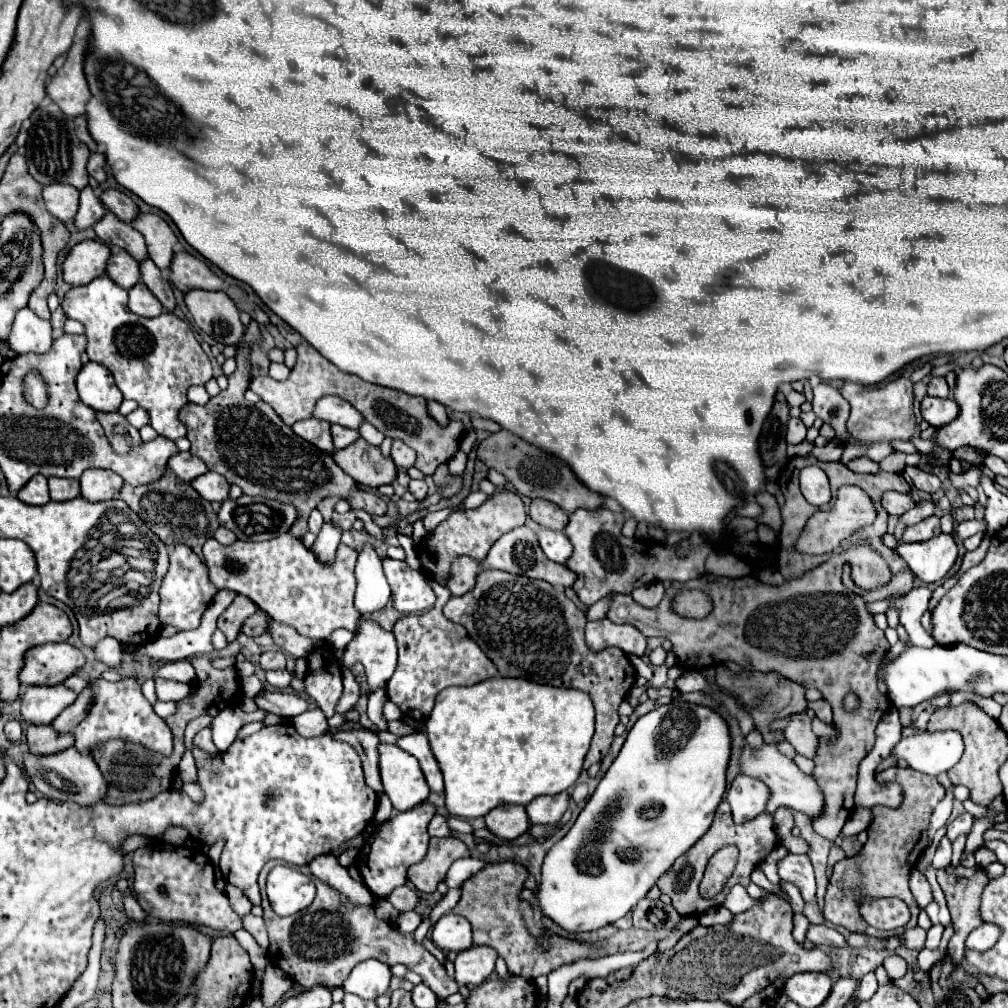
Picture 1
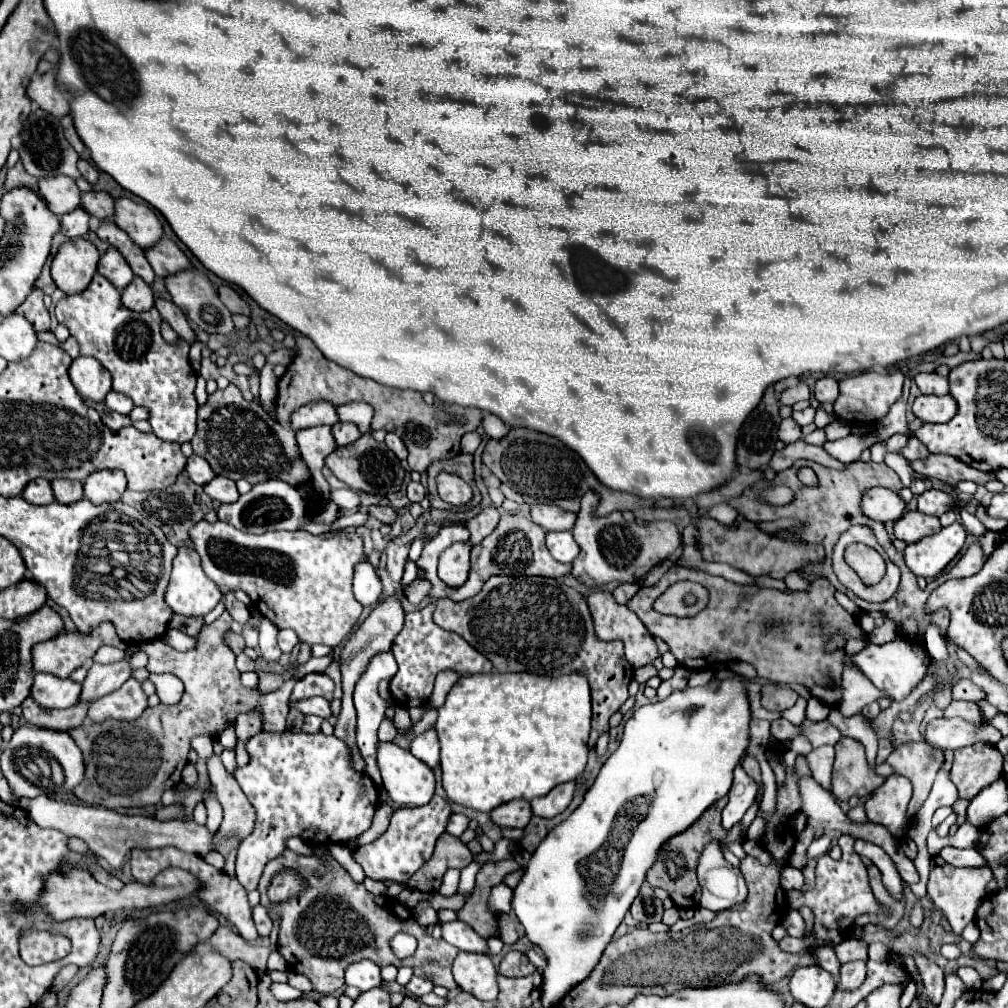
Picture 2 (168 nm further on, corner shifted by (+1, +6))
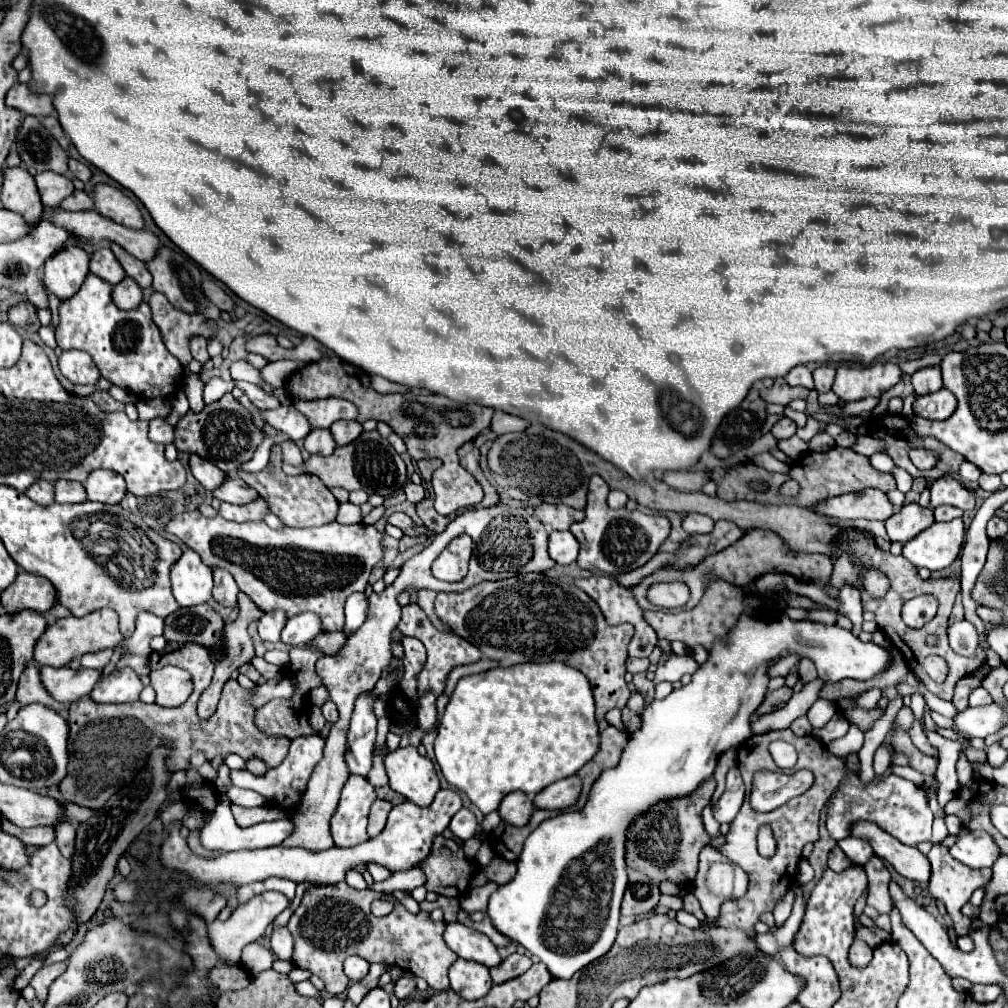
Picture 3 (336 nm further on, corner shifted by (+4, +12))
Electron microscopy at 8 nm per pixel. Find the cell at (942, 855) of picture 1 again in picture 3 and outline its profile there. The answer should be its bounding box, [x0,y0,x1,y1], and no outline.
[950,828,1000,868]

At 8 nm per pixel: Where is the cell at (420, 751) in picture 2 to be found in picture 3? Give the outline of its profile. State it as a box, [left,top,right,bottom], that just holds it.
[416,694,436,732]

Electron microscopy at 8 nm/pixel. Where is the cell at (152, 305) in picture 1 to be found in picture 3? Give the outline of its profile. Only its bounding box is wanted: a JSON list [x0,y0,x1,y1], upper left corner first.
[112,276,142,310]

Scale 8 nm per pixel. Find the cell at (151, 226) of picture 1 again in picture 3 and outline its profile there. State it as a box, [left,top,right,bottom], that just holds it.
[94,184,144,230]

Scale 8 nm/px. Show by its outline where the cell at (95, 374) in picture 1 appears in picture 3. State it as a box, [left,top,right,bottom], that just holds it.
[60,352,100,384]

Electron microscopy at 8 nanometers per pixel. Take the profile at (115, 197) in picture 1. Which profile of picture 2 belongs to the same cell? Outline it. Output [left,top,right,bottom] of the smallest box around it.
[81,192,113,220]

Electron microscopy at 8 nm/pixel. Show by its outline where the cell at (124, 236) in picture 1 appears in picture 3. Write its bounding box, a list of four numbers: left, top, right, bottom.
[110,242,152,288]

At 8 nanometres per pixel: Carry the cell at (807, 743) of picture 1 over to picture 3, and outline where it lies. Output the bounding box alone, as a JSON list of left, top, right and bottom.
[812,712,850,744]

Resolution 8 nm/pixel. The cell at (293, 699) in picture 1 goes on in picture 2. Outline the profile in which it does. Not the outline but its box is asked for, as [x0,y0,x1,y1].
[295,698,331,718]

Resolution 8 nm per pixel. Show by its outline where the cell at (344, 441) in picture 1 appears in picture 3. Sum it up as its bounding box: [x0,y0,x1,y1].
[330,420,362,446]

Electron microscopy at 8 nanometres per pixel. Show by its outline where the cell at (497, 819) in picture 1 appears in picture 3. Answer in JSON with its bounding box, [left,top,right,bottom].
[498,792,534,826]

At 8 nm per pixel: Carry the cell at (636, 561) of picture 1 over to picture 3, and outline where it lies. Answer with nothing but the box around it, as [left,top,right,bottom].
[570,476,670,574]

